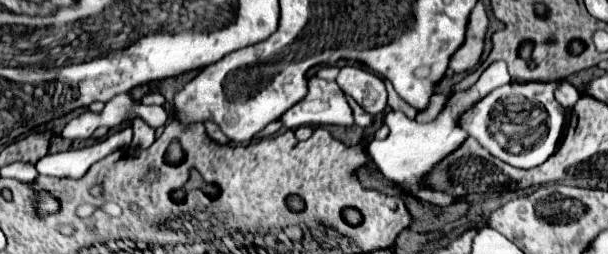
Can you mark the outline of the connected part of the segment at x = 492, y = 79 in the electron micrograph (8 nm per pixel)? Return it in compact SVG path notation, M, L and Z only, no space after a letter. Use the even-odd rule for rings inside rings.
M493 62L469 90L455 92L451 96L449 104L445 106L445 110L441 112L441 116L435 122L419 124L417 120L409 120L403 112L389 112L387 120L385 120L389 130L391 130L389 136L385 140L373 141L368 146L368 153L375 162L375 166L379 168L379 172L387 180L399 184L405 194L411 194L421 202L429 202L429 204L441 206L441 208L447 208L447 206L455 204L459 200L459 196L443 194L441 190L435 190L429 184L427 176L435 170L437 164L441 164L451 152L461 148L461 144L469 138L469 134L461 126L457 126L459 116L463 116L473 104L477 104L481 98L485 98L485 94L493 92L495 88L505 86L509 82L511 82L511 78L509 78L505 62Z

